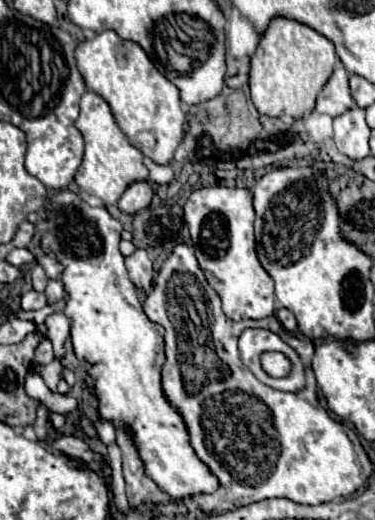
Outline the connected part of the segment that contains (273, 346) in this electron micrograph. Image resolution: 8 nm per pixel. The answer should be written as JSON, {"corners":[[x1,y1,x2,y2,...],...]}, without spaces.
{"corners":[[245,330,241,336,239,336,239,354,241,354,241,360,243,364,267,386,271,388,277,388,279,384,283,384,281,390,287,390,287,376,285,376,285,382,277,382,277,378,271,378,263,368,261,368,261,362,259,362,259,356,263,352,283,352,291,364,301,364,299,362,299,356,295,354,295,350,291,346,287,346,277,334,269,332,269,330]]}

